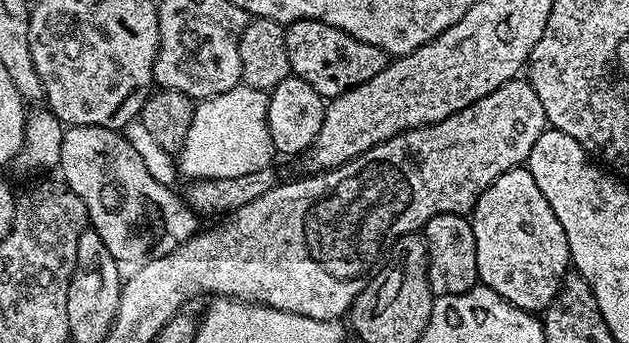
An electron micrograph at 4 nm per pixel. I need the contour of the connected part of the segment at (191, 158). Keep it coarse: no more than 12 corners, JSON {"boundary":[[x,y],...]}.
{"boundary":[[268,91],[202,99],[177,155],[187,180],[272,165]]}

